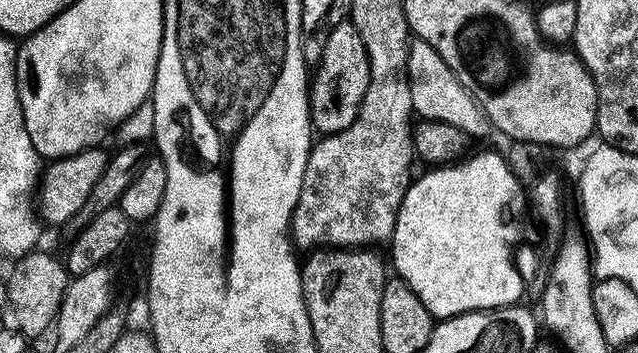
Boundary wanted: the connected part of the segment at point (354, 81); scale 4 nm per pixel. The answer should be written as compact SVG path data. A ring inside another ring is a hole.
M350 20L341 21L329 34L331 36L324 48L320 74L323 82L332 84L332 88L315 87L310 98L313 127L322 136L341 134L359 121L365 97L372 86L372 63L355 23Z

